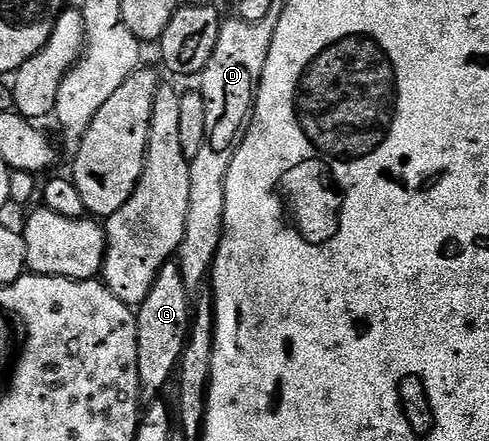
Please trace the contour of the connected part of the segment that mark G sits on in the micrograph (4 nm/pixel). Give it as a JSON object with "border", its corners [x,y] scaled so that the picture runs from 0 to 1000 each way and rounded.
{"border":[[[352,594],[329,603],[321,630],[313,639],[313,658],[305,658],[297,685],[280,694],[276,728],[280,730],[280,848],[284,850],[284,905],[294,918],[309,916],[335,896],[342,868],[352,868],[360,850],[366,814],[378,794],[382,751],[391,744],[391,710],[395,680],[387,669],[387,655],[378,649],[378,635],[370,630],[370,612],[364,596]]]}

